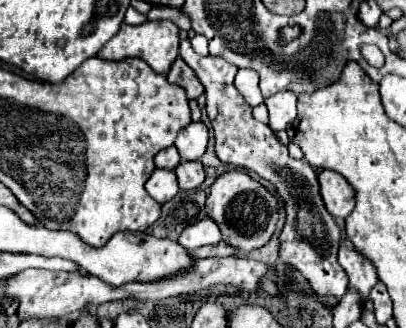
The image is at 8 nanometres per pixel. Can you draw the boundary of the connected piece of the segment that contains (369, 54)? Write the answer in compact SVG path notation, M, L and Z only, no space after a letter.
M362 45L361 54L366 61L375 67L381 67L385 63L385 57L376 45Z

